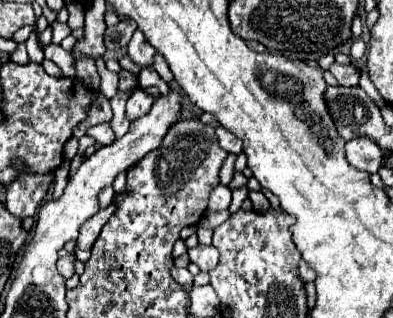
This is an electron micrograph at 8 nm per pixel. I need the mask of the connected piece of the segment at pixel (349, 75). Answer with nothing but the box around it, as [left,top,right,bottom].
[330,63,358,87]

